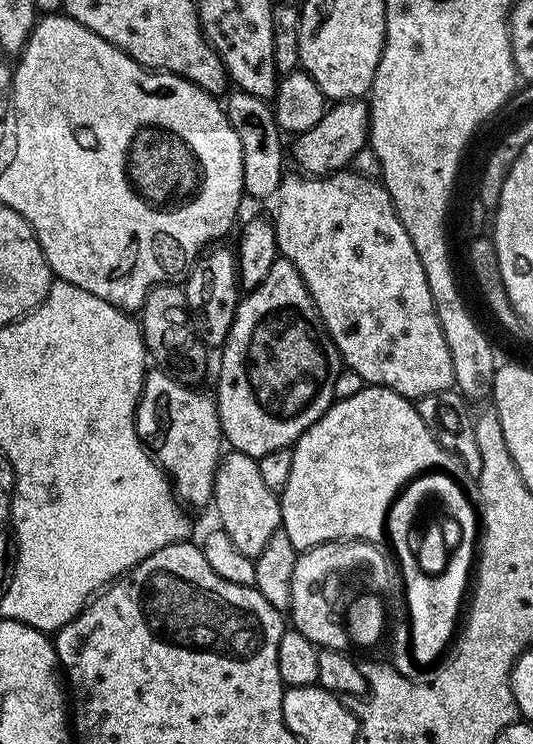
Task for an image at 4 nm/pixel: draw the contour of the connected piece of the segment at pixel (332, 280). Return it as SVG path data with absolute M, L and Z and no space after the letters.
M341 170L326 176L296 175L298 176L285 175L278 191L280 201L276 204L276 216L274 215L276 247L279 255L289 260L304 279L308 293L312 296L317 310L320 311L320 319L323 320L324 327L327 328L329 336L336 344L336 349L340 352L341 361L347 367L354 369L364 379L365 385L388 388L413 402L435 392L451 389L456 384L456 375L450 358L450 350L446 346L446 338L442 334L442 326L436 317L436 307L432 301L430 286L426 282L426 270L422 270L422 262L418 258L418 250L414 250L414 242L410 234L404 227L396 226L400 224L400 215L396 212L396 204L392 201L392 195L388 189L379 179L362 176L355 170Z

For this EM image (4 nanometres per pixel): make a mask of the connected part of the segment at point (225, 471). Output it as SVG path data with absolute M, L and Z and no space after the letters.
M229 451L216 468L212 483L211 503L216 504L220 515L219 527L242 554L257 558L266 548L270 536L282 528L280 523L280 498L262 482L259 463L244 452Z

